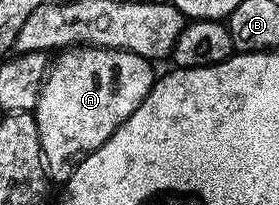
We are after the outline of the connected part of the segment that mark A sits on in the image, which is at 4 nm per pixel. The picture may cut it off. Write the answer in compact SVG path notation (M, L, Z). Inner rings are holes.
M72 46L52 60L31 114L39 129L41 157L52 182L64 184L86 157L139 109L155 82L154 64L115 48Z

